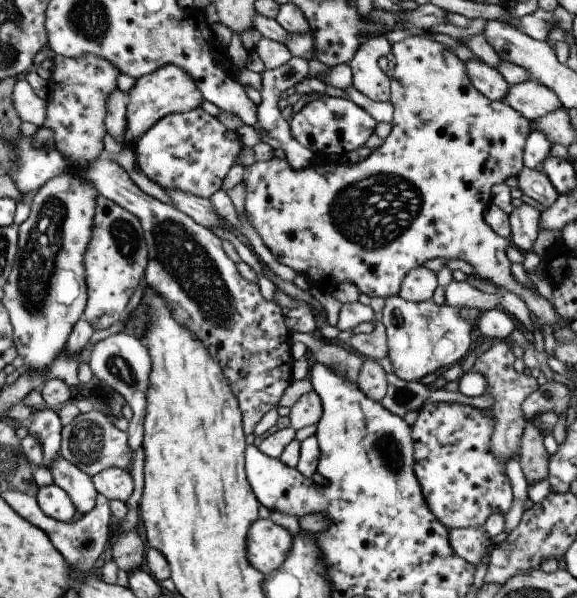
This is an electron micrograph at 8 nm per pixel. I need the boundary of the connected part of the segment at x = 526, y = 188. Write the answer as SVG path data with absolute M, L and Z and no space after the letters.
M524 166L516 177L518 178L517 188L522 194L534 199L545 208L550 208L558 200L559 194L544 172Z

